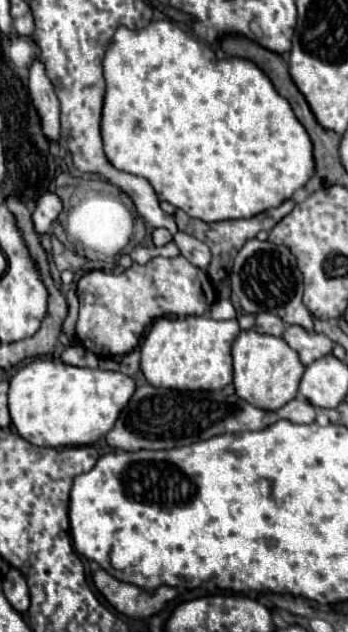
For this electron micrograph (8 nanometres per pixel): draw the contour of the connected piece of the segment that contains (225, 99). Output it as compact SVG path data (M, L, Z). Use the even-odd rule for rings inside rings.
M150 21L144 29L138 31L132 31L128 27L118 27L114 37L106 43L104 79L106 79L106 95L102 107L102 143L108 161L118 171L146 179L154 187L160 201L168 201L174 207L184 209L190 217L202 219L206 223L254 217L266 209L278 207L284 199L290 199L312 177L314 163L312 163L312 143L308 139L308 133L304 131L302 123L296 119L290 103L284 97L276 95L276 89L272 87L270 79L252 61L238 57L218 61L208 45L198 43L194 37L184 33L172 21Z

